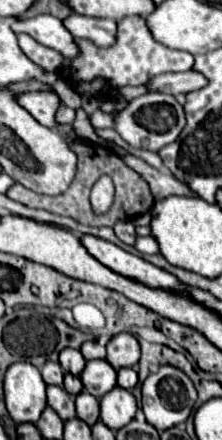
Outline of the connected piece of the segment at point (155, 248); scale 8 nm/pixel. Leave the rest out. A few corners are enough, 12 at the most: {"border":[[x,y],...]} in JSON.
{"border":[[138,236],[134,248],[142,254],[158,254],[158,240]]}

